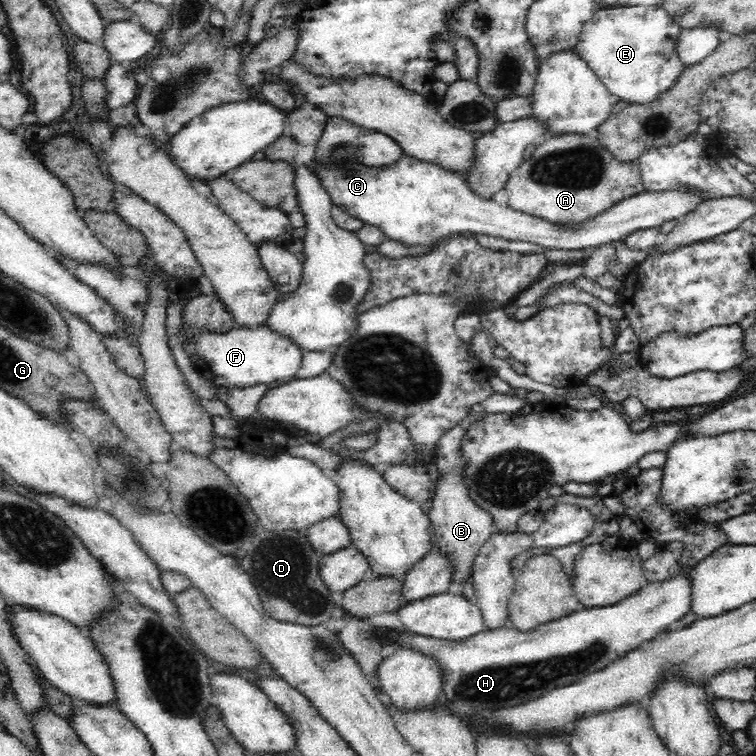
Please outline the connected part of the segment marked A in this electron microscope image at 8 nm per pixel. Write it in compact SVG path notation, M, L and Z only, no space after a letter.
M597 133L551 136L509 174L504 185L512 210L542 218L553 224L582 224L623 198L644 191L636 162L618 162L604 148Z

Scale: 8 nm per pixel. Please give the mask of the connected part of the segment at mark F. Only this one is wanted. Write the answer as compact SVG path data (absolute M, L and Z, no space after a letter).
M268 323L254 327L235 324L225 331L214 331L208 327L181 325L177 332L184 353L189 356L191 365L204 373L218 388L242 388L257 384L279 384L293 378L300 368L303 349L289 336L274 331Z

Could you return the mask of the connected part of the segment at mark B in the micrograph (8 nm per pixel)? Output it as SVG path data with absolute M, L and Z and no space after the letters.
M476 403L471 406L466 416L457 422L456 426L438 438L435 444L436 448L432 452L433 463L438 469L438 482L435 486L435 497L432 508L430 508L429 521L431 527L434 528L436 541L440 543L440 549L446 551L448 557L452 559L452 565L454 565L454 580L452 582L456 584L464 584L468 578L471 580L473 560L478 554L479 548L494 532L492 529L493 516L470 497L470 488L464 479L466 478L464 470L468 468L470 459L464 455L462 442L470 426L486 416L488 416L488 411L484 409L484 405Z

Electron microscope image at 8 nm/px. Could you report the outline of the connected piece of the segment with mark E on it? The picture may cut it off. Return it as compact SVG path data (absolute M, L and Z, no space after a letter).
M660 5L600 9L585 22L575 52L618 101L650 104L662 100L688 67L676 51L682 29Z

